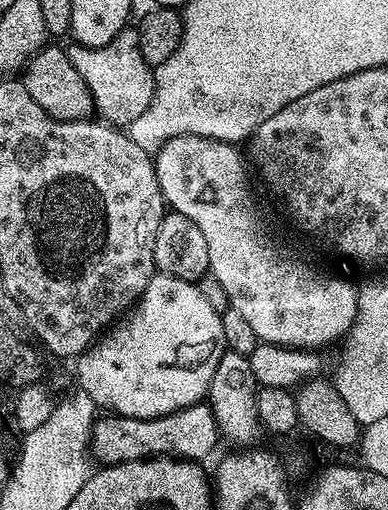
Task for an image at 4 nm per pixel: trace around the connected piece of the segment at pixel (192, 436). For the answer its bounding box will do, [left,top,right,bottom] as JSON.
[90,403,220,466]

